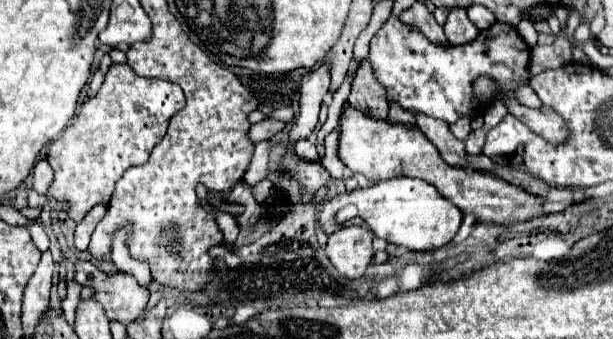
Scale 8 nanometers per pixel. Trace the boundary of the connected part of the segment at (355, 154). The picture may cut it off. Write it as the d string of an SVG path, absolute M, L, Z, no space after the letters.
M352 106L344 108L338 118L338 158L344 162L346 168L354 174L366 176L370 182L398 178L398 176L412 176L422 178L438 188L438 192L448 198L462 214L474 214L478 222L484 224L500 224L512 226L518 222L528 222L538 216L546 216L544 200L524 192L492 176L490 172L480 172L472 168L456 168L442 160L440 152L430 144L430 140L410 124L390 122L372 118L368 112L356 110Z

